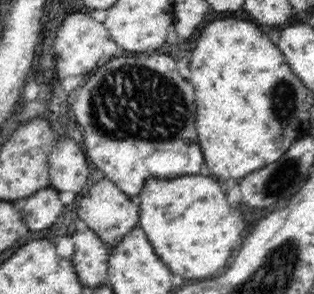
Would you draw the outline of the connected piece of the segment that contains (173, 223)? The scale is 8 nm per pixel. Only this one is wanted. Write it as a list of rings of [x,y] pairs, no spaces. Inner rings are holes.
[[[184,175],[170,180],[151,176],[144,181],[144,186],[138,196],[140,196],[140,200],[136,199],[136,202],[139,206],[139,223],[152,243],[154,251],[162,260],[166,260],[170,270],[174,270],[186,278],[212,276],[220,266],[224,266],[228,262],[232,250],[241,245],[240,240],[244,234],[244,226],[246,226],[244,218],[242,218],[242,210],[228,204],[222,186],[212,176]]]

